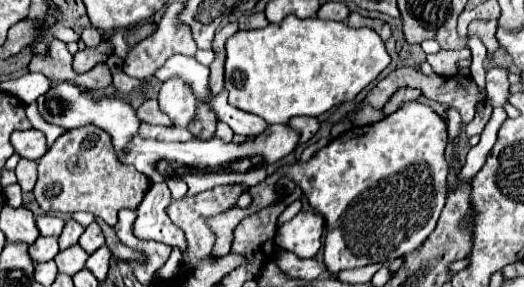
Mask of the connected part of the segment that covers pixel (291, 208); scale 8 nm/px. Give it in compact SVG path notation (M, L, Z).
M296 200L287 206L287 209L279 217L278 228L283 225L283 223L291 220L300 210L302 209L302 203L300 200Z

